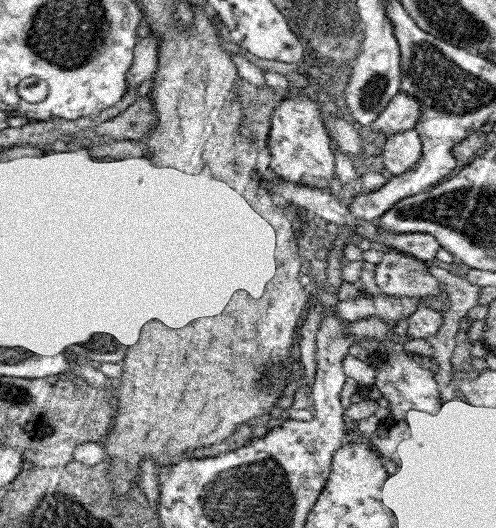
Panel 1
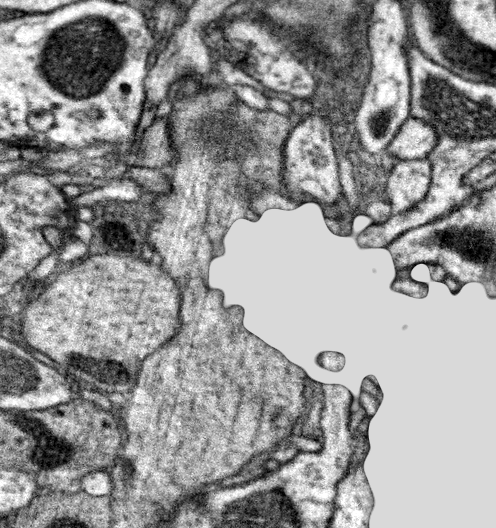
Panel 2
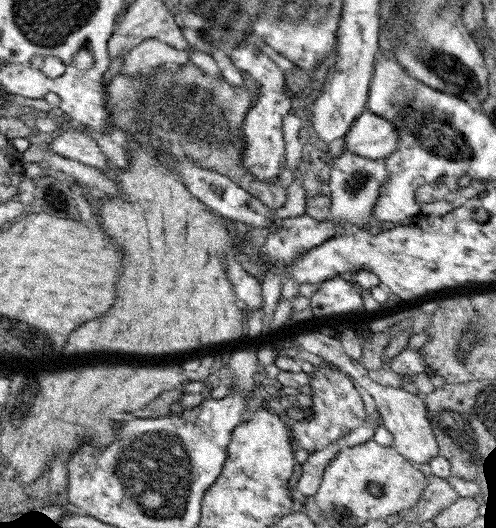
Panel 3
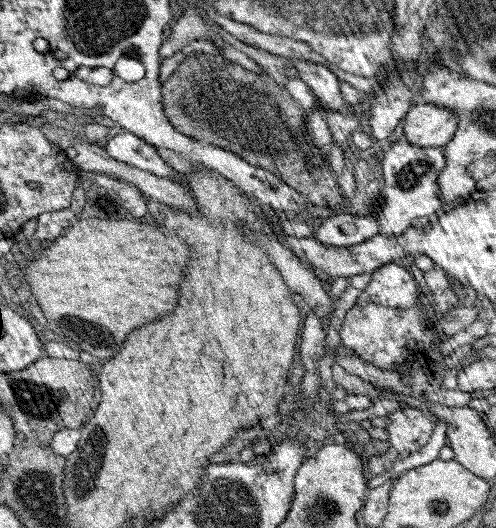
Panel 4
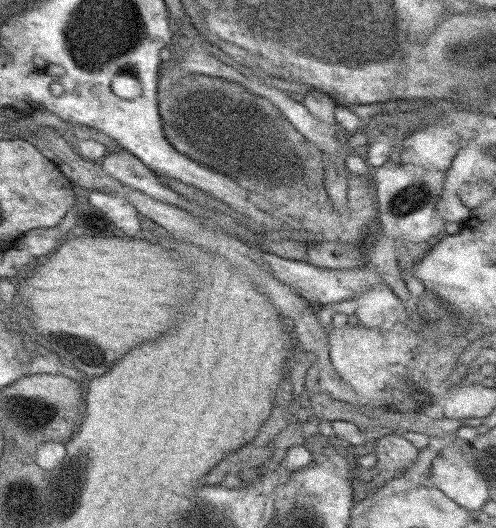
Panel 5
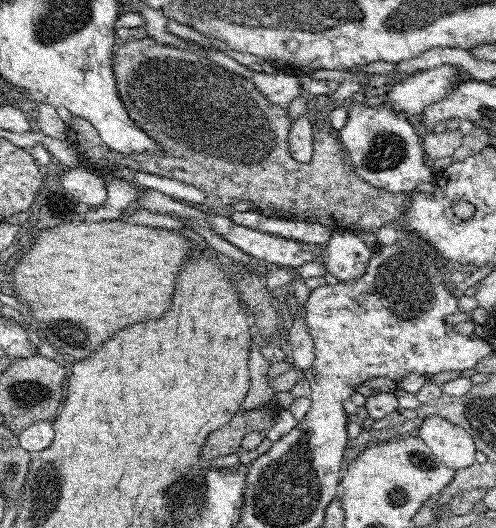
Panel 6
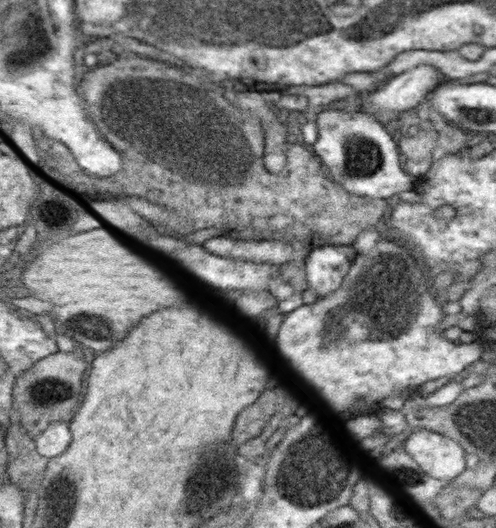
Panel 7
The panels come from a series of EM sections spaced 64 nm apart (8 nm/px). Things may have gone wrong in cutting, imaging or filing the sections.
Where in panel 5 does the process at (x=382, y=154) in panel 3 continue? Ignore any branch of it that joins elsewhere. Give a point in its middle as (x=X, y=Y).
(x=436, y=147)

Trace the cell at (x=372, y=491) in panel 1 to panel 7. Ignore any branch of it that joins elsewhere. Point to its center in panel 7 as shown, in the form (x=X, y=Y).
(x=376, y=337)

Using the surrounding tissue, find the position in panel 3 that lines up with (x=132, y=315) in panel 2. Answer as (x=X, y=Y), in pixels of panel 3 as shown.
(x=64, y=282)

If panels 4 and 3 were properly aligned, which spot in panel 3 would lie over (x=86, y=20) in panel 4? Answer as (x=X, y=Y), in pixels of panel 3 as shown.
(x=38, y=7)

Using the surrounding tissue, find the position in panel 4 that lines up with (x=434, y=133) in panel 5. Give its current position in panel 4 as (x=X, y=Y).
(x=437, y=105)

